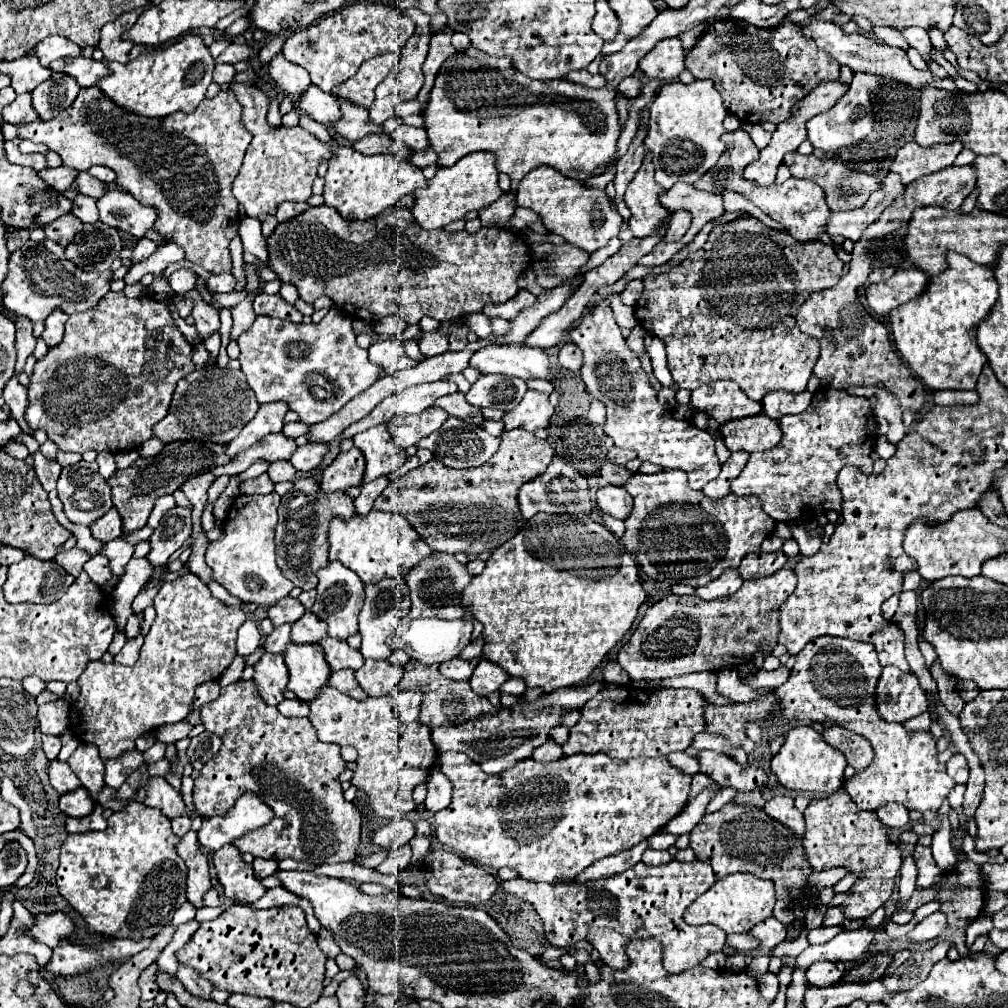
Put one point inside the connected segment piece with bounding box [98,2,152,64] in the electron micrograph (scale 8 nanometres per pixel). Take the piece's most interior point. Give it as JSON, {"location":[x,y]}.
{"location":[111,43]}

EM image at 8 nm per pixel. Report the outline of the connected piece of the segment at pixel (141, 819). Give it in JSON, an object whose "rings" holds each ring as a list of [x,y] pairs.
{"rings":[[[130,800],[126,808],[108,818],[108,828],[104,832],[68,834],[62,844],[60,866],[56,872],[58,890],[72,908],[86,918],[90,932],[130,940],[152,938],[172,920],[176,908],[186,902],[186,866],[176,852],[178,840],[180,838],[170,830],[168,816],[158,808]]]}

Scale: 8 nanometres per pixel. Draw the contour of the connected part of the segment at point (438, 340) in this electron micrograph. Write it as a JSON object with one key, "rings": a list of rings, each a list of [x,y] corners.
{"rings":[[[434,332],[434,334],[422,334],[416,344],[418,344],[420,352],[426,358],[436,356],[436,354],[444,354],[448,350],[448,338],[442,336],[442,334],[438,334],[438,332]]]}

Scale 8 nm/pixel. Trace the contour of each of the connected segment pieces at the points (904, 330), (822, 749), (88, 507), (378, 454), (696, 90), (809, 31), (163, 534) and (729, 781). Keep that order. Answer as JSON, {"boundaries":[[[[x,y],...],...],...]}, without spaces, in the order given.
{"boundaries":[[[[946,252],[946,270],[938,278],[930,278],[922,296],[894,308],[888,314],[894,344],[904,358],[904,362],[914,370],[914,374],[932,390],[974,390],[976,380],[986,364],[986,354],[976,344],[976,326],[990,312],[998,298],[998,284],[990,266],[980,266],[966,256],[956,252]]],[[[794,726],[784,734],[784,744],[780,752],[772,758],[770,768],[772,774],[778,778],[778,782],[790,790],[806,790],[818,796],[832,794],[844,784],[844,768],[846,768],[844,756],[826,744],[822,734],[818,734],[812,726]]],[[[84,462],[64,468],[58,478],[58,496],[64,512],[74,524],[92,524],[112,508],[110,488],[98,474],[96,462]]],[[[386,422],[358,432],[356,436],[352,436],[352,440],[354,446],[360,448],[366,458],[364,482],[370,482],[382,474],[390,474],[406,462],[406,454],[394,444]]],[[[694,80],[690,84],[670,82],[664,84],[652,106],[648,116],[648,136],[644,146],[654,156],[656,166],[656,182],[662,188],[672,188],[676,182],[696,182],[702,174],[706,174],[724,152],[724,144],[720,136],[724,134],[724,118],[726,110],[722,106],[720,92],[714,88],[710,80]]],[[[812,20],[810,25],[804,26],[804,35],[815,40],[817,46],[822,48],[824,52],[828,52],[838,64],[850,66],[854,72],[868,72],[868,74],[878,74],[878,76],[886,76],[892,80],[898,80],[900,84],[908,86],[908,88],[920,88],[922,84],[930,84],[936,88],[944,88],[950,92],[958,92],[956,84],[952,80],[942,80],[936,78],[930,70],[918,70],[910,64],[908,54],[902,48],[892,48],[886,46],[882,42],[876,42],[864,34],[844,34],[840,30],[840,26],[836,26],[834,22],[825,22],[822,20]]],[[[174,506],[166,516],[160,520],[160,526],[150,536],[150,554],[148,560],[154,566],[166,566],[166,560],[170,554],[174,554],[190,536],[192,524],[190,524],[190,508]]],[[[700,750],[696,756],[700,772],[710,776],[720,786],[734,786],[738,790],[756,790],[768,784],[768,776],[762,768],[740,766],[726,754],[714,750]]]]}

